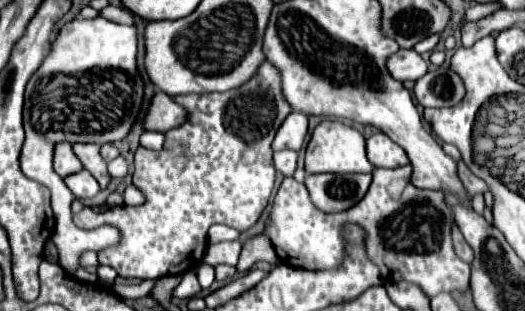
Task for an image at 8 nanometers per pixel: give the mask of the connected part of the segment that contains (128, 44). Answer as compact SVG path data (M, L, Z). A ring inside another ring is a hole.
M74 18L60 28L50 54L26 86L26 140L20 154L20 168L24 176L44 184L52 194L52 210L56 220L52 242L58 248L58 264L72 276L80 268L80 256L84 252L100 252L108 246L116 246L116 242L120 242L120 232L116 232L114 226L80 230L72 224L70 202L74 196L52 168L54 146L56 142L106 144L124 140L130 134L144 100L144 82L138 72L136 54L138 36L134 26L116 24L106 18Z

